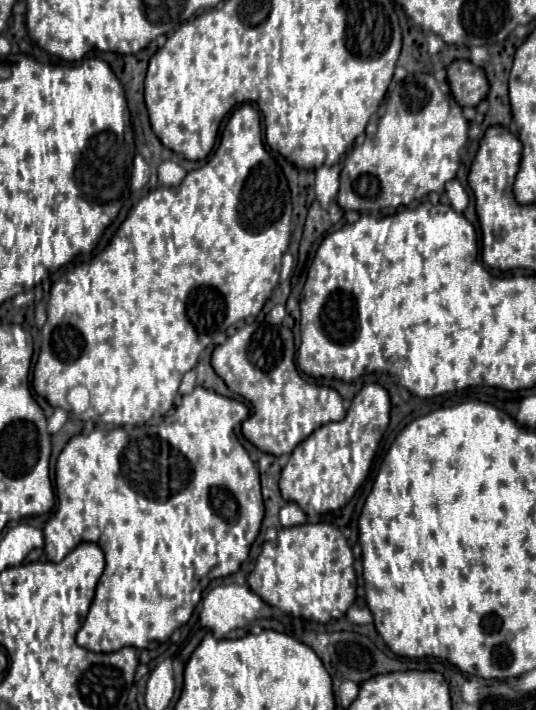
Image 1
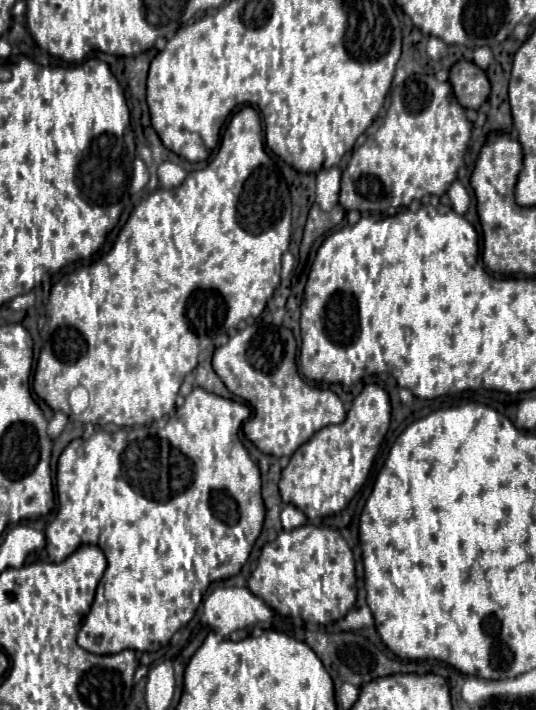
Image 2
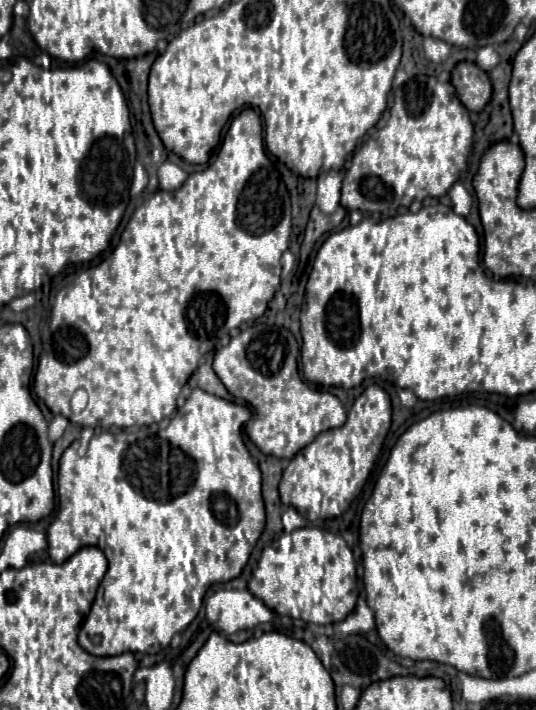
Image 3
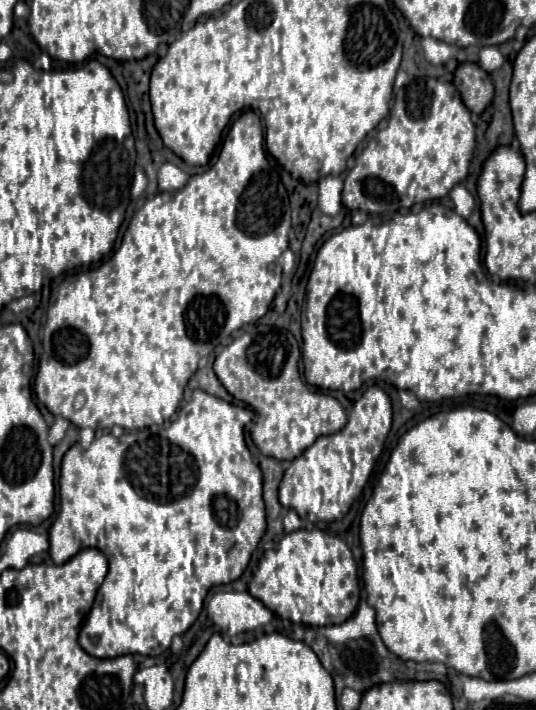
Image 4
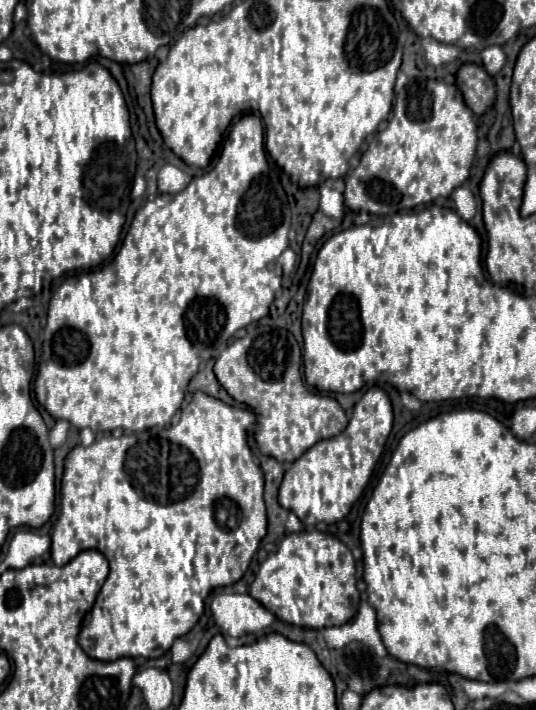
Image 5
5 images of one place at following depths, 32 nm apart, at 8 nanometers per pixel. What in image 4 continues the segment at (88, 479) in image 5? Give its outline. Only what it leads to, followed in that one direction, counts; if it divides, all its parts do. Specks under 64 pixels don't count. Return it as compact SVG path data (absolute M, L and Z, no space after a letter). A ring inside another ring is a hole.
M194 390L192 398L186 402L186 408L182 406L178 410L176 420L172 420L166 428L144 428L144 430L130 430L130 432L122 432L120 436L114 434L102 434L98 438L92 440L92 444L88 446L88 450L80 450L80 444L74 444L62 458L62 470L60 470L60 514L54 520L48 538L50 538L50 558L56 564L64 564L64 560L70 558L70 542L82 542L82 548L98 548L102 550L102 528L104 528L104 556L108 550L108 562L110 562L110 570L108 570L108 582L104 578L102 588L96 594L92 612L86 620L86 624L80 630L78 636L78 644L96 658L116 658L116 656L124 656L124 654L142 654L142 656L158 656L162 654L172 638L176 634L184 634L192 622L198 618L206 592L212 586L218 584L230 584L234 580L240 578L240 574L244 572L244 568L248 566L248 560L258 544L258 540L262 538L264 530L266 530L266 510L264 500L262 500L262 470L258 468L258 464L254 464L250 450L246 448L244 442L244 426L250 424L254 412L250 408L242 408L236 404L230 404L226 400L220 400L216 396L206 394L204 390Z

